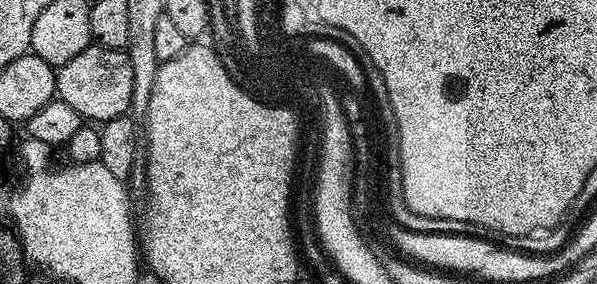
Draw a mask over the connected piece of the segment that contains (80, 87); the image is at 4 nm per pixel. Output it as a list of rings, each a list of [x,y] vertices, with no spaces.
[[[91,45],[79,53],[79,57],[71,57],[67,65],[56,68],[57,93],[56,98],[67,101],[85,121],[104,121],[126,114],[130,110],[131,61],[124,50],[116,51]]]

